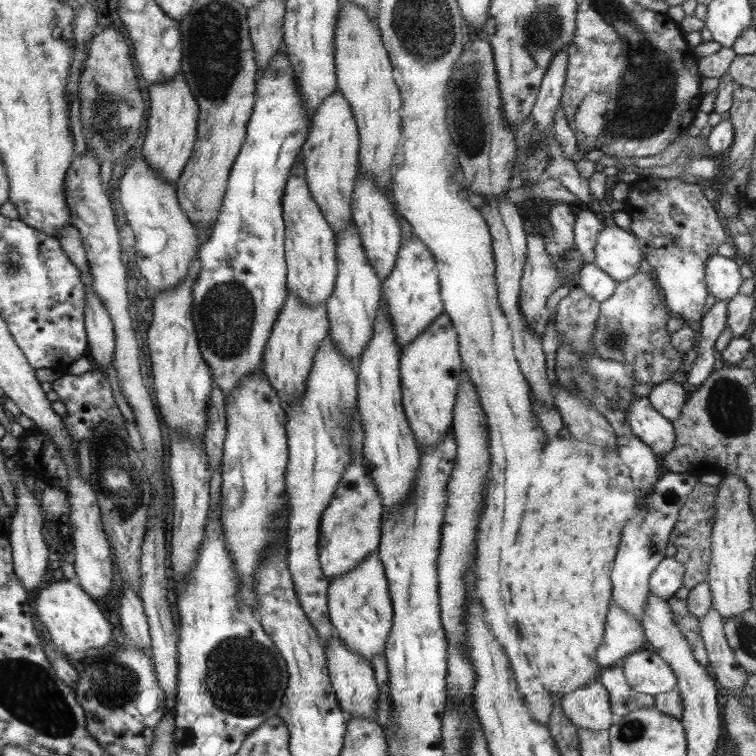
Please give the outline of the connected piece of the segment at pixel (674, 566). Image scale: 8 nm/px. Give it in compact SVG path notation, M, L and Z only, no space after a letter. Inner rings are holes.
M664 558L650 576L650 593L668 600L681 586L685 567L674 558Z

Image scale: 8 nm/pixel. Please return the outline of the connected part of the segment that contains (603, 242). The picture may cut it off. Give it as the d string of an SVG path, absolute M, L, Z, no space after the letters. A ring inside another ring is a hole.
M614 224L601 230L592 263L618 284L634 277L644 256L635 235Z

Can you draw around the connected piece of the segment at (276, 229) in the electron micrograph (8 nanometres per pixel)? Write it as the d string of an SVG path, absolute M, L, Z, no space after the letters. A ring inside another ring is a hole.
M282 49L272 59L270 67L262 73L262 76L258 76L256 80L256 98L253 106L252 116L249 118L246 131L246 139L240 153L236 157L236 160L231 166L229 179L227 182L227 189L222 200L222 206L220 207L220 214L217 221L214 223L213 229L209 234L209 238L206 239L200 246L197 256L199 256L200 270L196 282L192 289L192 320L198 335L200 352L202 358L208 363L210 370L212 371L213 384L215 384L223 394L225 400L229 400L229 395L233 393L233 390L241 383L241 378L246 378L249 374L261 370L263 366L263 356L265 351L265 345L270 338L272 328L279 312L282 310L287 296L289 295L287 289L287 262L285 259L285 222L283 219L283 196L287 185L288 177L290 176L293 164L297 161L298 156L302 152L304 142L307 140L309 134L309 127L307 120L307 114L303 107L303 102L299 97L299 90L296 85L296 74L290 67L290 61L287 59L286 50Z

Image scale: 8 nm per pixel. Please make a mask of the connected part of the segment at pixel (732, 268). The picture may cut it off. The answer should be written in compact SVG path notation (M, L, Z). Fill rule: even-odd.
M714 253L706 261L705 281L708 292L718 302L730 300L738 294L743 278L740 276L740 260Z

